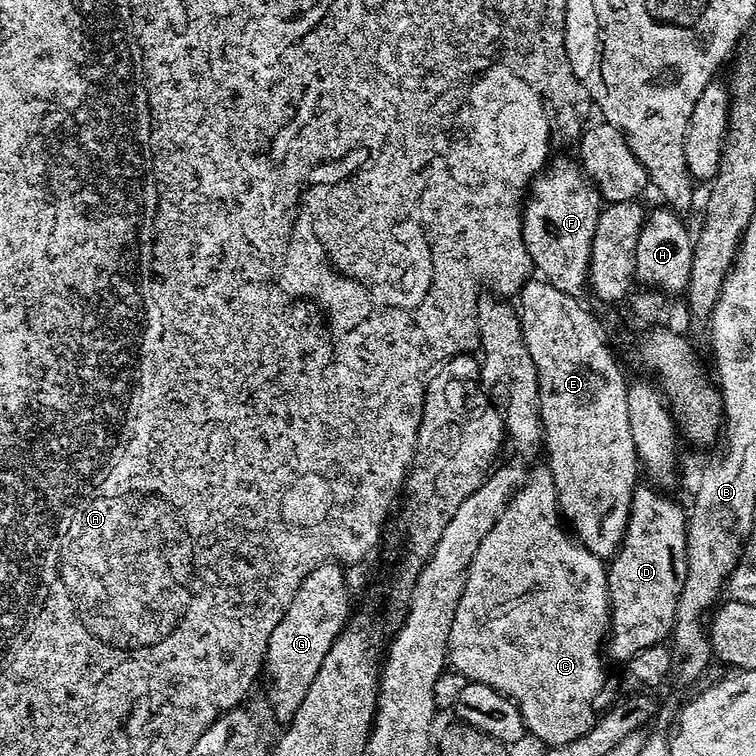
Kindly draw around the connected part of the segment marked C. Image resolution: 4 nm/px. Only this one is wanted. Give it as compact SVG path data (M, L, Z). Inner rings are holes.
M540 466L527 473L523 486L512 495L512 500L504 507L504 512L494 522L494 530L482 538L482 546L478 546L478 554L474 554L474 562L470 562L470 570L466 578L466 586L462 590L462 598L458 602L458 610L454 614L454 626L450 630L448 639L447 663L465 681L478 684L489 684L502 695L509 696L518 706L518 710L524 719L525 729L532 732L541 740L541 745L565 744L574 742L586 730L590 730L598 719L596 712L596 699L604 692L604 660L602 649L606 644L608 634L608 621L610 609L608 606L608 570L605 561L595 556L589 548L585 548L579 540L570 535L569 529L560 525L561 513L556 502L556 487L552 481L550 470L546 466Z

